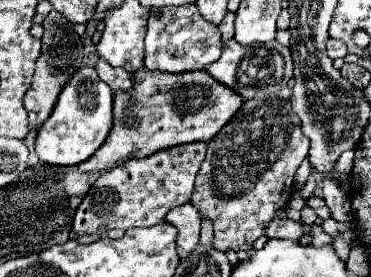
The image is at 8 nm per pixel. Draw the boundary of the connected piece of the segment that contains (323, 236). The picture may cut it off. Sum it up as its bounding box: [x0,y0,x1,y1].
[311,225,333,247]

